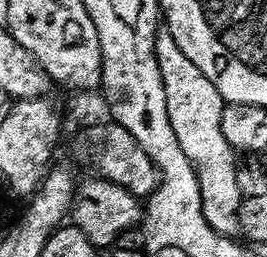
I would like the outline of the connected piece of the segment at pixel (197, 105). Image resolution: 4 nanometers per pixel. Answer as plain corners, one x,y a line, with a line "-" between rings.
159,29
156,36
156,58
160,64
160,76
164,80
164,100
168,100
168,120
172,120
172,130
176,132
176,140
180,140
180,148
184,148
184,156
194,165
194,172
198,180
198,187
202,193
202,214
210,221
210,227
218,234
234,236
239,233
240,221
238,209
244,197
244,189
238,183
238,166
234,163
236,151
234,147
224,140
224,132
221,128
223,101
220,92
216,92
216,84
180,52
180,44
170,31

